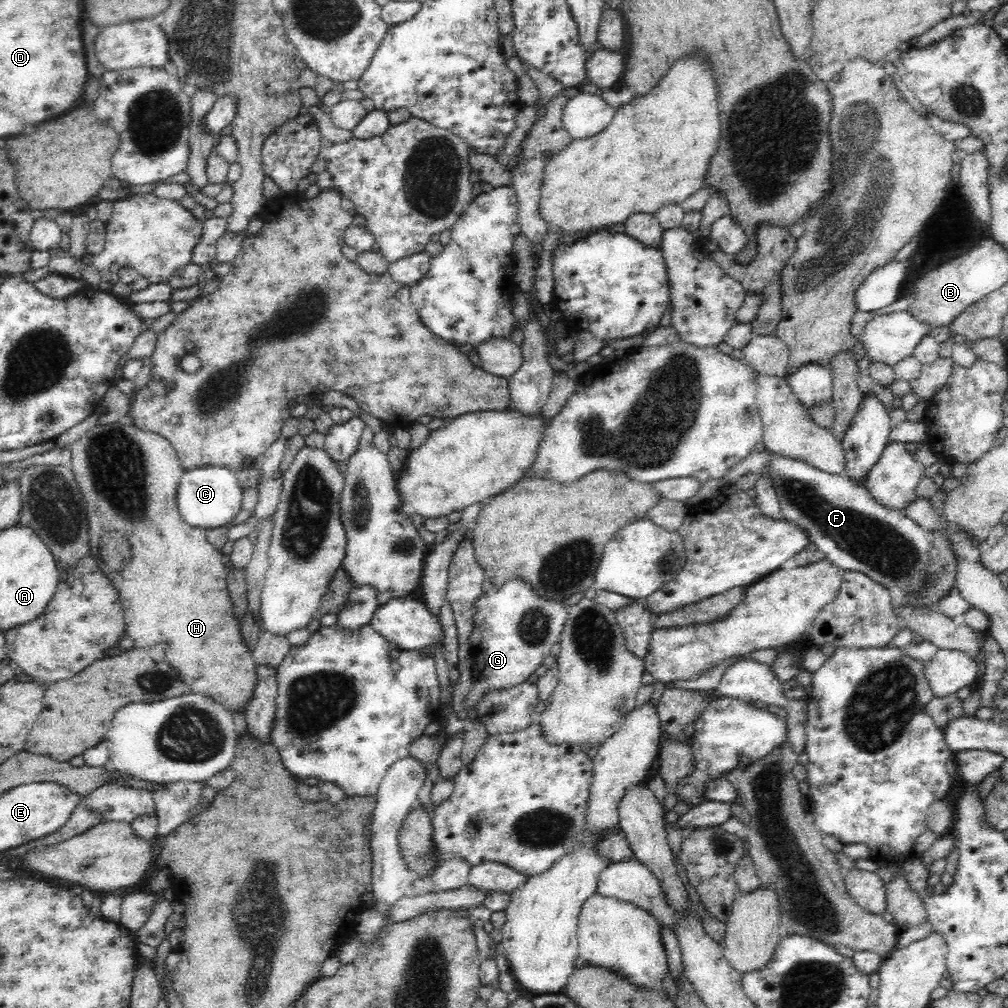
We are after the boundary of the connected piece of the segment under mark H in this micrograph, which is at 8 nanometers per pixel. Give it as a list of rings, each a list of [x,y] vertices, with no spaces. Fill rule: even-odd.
[[[119,421],[95,425],[70,448],[69,465],[86,505],[91,554],[118,590],[126,635],[138,648],[168,642],[168,654],[172,654],[168,662],[176,666],[176,672],[188,684],[186,692],[208,695],[233,715],[245,712],[256,686],[257,662],[244,643],[240,622],[234,615],[227,590],[229,572],[222,561],[221,549],[207,541],[204,529],[188,525],[178,512],[176,494],[185,469],[175,448],[160,434]]]

